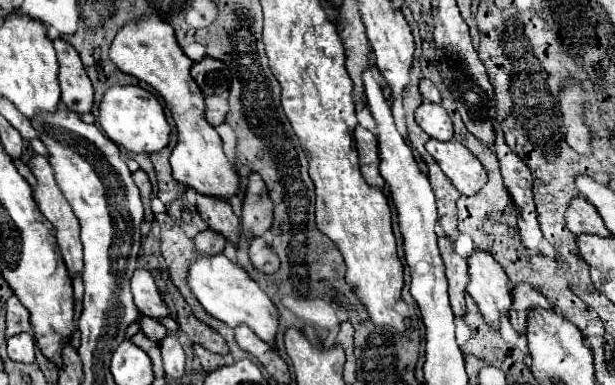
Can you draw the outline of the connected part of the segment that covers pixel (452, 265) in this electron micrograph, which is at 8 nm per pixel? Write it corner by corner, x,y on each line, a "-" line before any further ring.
444,235
438,237
438,247
442,253
442,261
446,265
446,279
448,279
448,293
450,293
450,303
452,311
456,317
462,317
466,307
464,307
464,291
470,281
468,277
468,263
454,251
452,241

